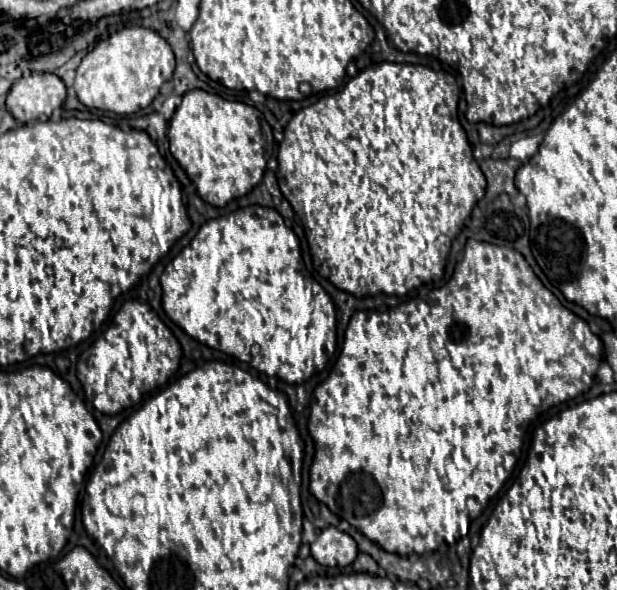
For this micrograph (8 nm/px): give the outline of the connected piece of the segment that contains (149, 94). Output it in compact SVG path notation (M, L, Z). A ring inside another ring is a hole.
M127 27L99 41L97 47L83 57L73 87L85 107L131 115L153 103L161 85L173 77L173 71L175 55L161 35L145 27Z

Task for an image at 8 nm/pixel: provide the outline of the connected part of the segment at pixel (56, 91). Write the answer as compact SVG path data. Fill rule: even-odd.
M39 73L39 75L27 75L21 77L19 83L15 83L7 95L7 109L11 111L11 115L21 123L29 123L35 121L37 115L45 115L51 117L51 113L61 107L65 103L65 83L53 75L53 73Z

